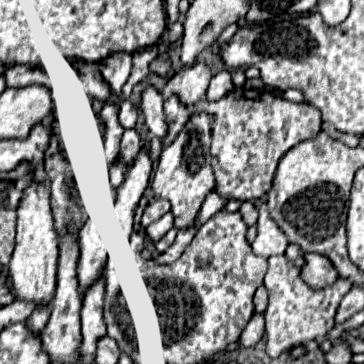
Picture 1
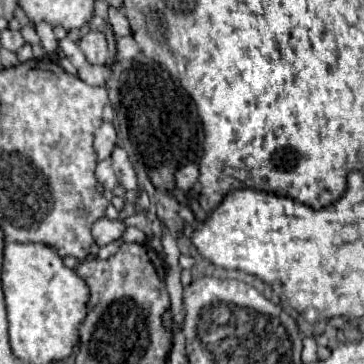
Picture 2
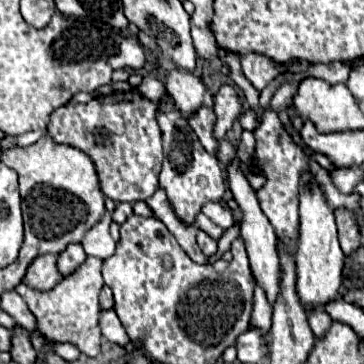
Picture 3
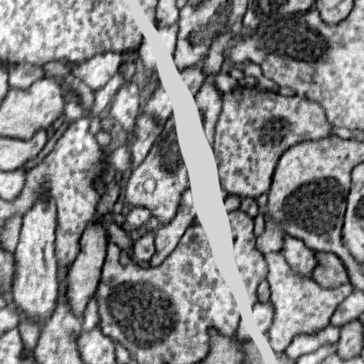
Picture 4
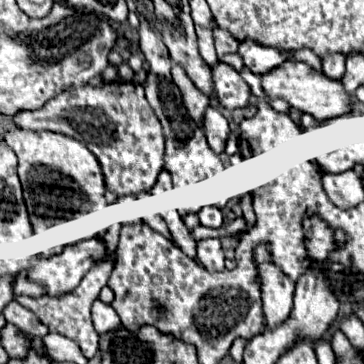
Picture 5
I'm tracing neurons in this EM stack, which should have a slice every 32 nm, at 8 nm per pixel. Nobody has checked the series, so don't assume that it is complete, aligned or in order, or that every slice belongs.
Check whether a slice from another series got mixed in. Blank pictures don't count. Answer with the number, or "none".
2

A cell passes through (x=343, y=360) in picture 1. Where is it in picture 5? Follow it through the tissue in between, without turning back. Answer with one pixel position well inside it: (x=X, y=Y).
(x=12, y=340)

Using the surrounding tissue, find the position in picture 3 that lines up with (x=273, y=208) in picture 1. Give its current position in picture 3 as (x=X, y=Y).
(x=96, y=210)

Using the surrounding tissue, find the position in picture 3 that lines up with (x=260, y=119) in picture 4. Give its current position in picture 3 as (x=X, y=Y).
(x=114, y=124)

